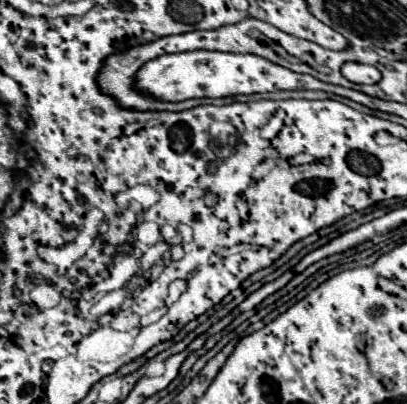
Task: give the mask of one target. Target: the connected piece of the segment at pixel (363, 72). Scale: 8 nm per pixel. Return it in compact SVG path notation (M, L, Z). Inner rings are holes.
M345 62L343 76L355 84L377 84L379 82L379 70L375 66L357 64L357 62Z

